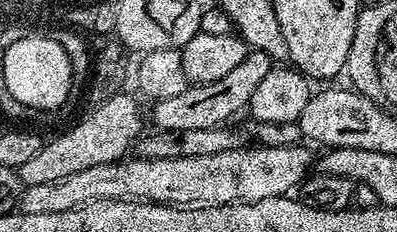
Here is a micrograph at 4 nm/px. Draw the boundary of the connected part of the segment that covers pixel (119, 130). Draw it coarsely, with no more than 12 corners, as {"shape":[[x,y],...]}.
{"shape":[[128,94],[94,105],[17,169],[24,186],[122,160],[144,135]]}

